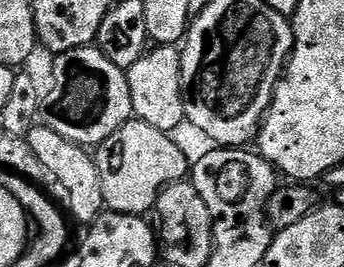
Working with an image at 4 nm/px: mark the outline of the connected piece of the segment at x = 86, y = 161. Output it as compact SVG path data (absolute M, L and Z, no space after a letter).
M42 122L29 130L26 139L30 150L34 150L34 158L42 162L44 171L50 180L52 176L51 199L69 217L72 215L78 223L84 224L83 226L93 224L105 211L102 198L102 178L98 178L93 153L87 147L62 138L62 134L54 134L54 130L50 130Z

